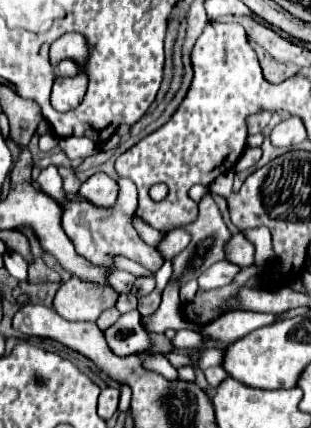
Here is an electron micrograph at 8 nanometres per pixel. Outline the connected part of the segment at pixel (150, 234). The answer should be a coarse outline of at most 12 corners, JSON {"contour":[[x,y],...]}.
{"contour":[[133,215],[133,227],[147,245],[157,245],[163,235]]}

